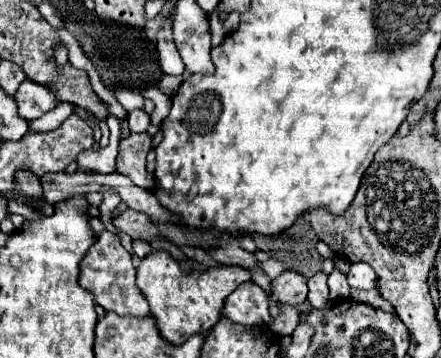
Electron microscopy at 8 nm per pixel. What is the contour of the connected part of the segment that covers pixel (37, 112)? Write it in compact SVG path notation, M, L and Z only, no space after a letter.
M24 81L16 91L16 105L20 117L24 117L26 121L34 121L44 113L52 111L58 105L58 101L54 99L54 93L48 87Z

